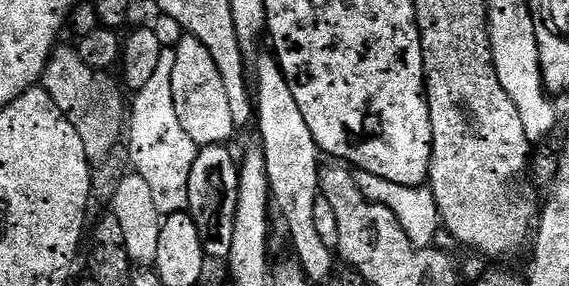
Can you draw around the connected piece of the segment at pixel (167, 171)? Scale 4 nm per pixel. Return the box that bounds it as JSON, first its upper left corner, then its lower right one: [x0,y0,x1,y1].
[128,47,200,215]

